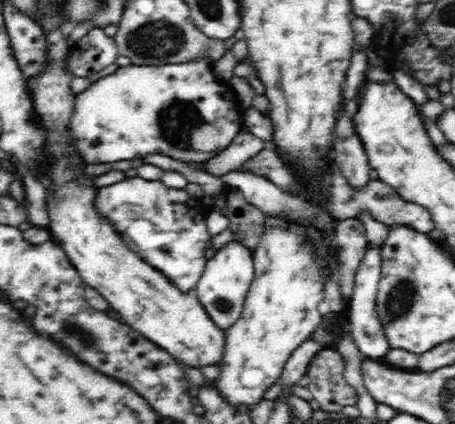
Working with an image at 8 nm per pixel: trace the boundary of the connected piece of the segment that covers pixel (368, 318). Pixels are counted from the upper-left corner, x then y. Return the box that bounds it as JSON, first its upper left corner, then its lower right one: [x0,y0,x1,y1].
[345,247,390,360]

